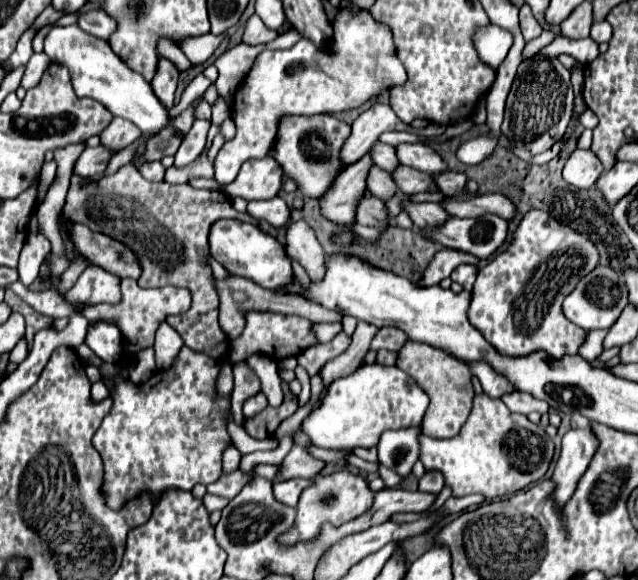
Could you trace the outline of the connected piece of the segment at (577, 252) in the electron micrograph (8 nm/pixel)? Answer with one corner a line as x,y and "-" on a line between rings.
529,210
513,232
507,250
479,268
467,318
502,355
517,357
547,350
553,362
567,354
575,356
587,330
567,320
561,304
597,264
599,250
587,234
557,222
543,210

